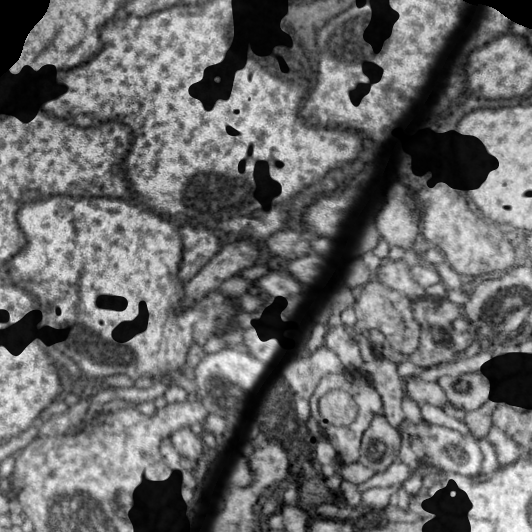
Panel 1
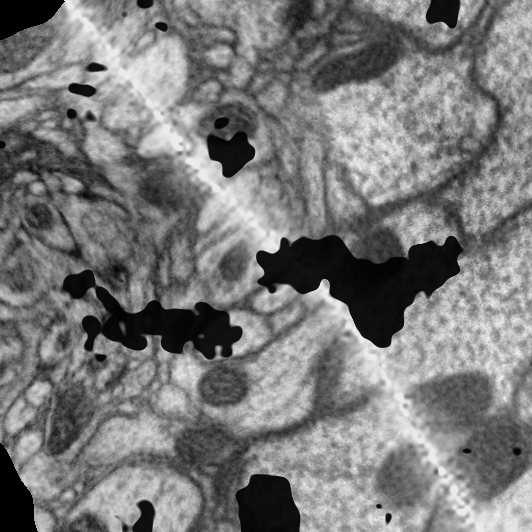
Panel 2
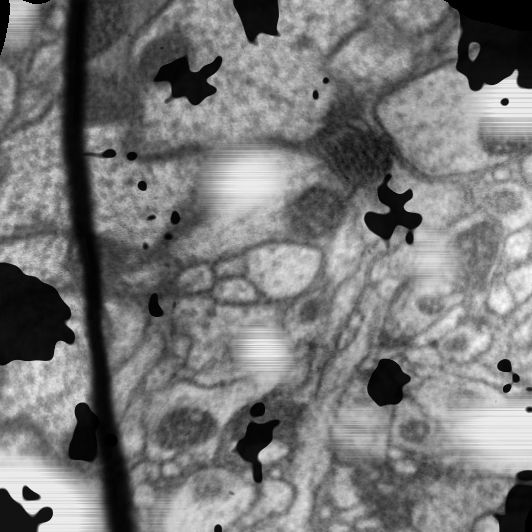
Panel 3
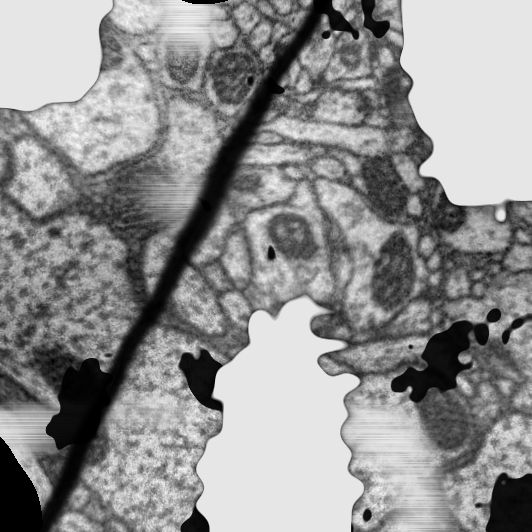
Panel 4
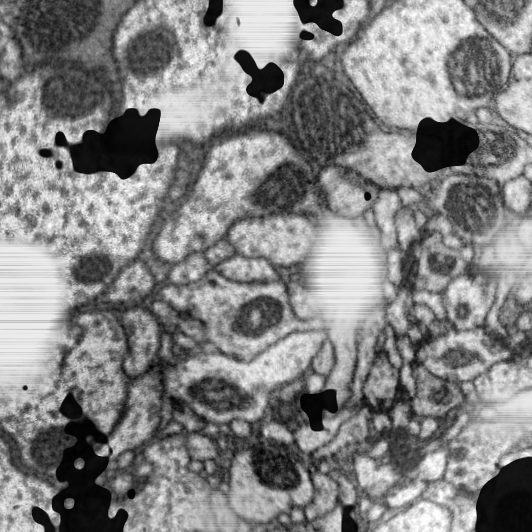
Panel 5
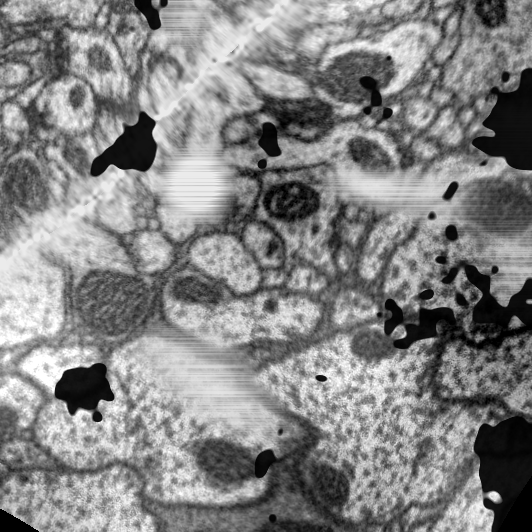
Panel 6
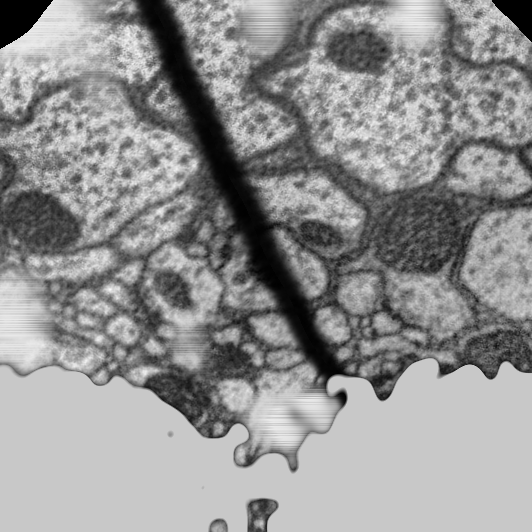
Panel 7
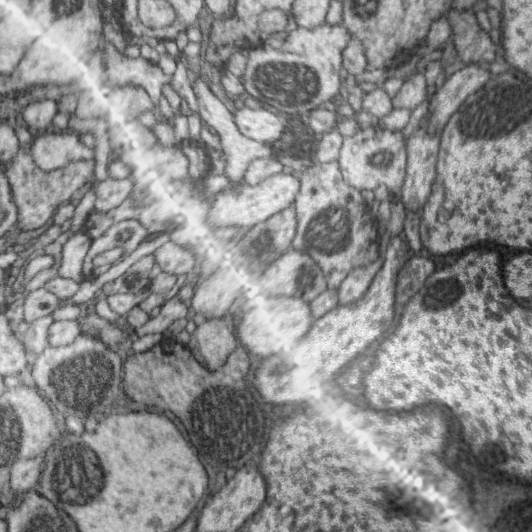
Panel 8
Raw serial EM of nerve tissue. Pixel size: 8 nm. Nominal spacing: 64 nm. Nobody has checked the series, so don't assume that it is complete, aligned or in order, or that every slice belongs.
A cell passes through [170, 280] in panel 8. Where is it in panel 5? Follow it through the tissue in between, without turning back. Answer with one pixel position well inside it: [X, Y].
[407, 235]

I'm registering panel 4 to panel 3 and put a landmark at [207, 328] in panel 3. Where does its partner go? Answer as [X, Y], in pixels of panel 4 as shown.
[286, 291]

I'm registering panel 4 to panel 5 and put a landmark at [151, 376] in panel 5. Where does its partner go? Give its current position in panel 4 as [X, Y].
[368, 358]

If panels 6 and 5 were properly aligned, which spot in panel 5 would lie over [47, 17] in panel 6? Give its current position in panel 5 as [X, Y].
[524, 356]

